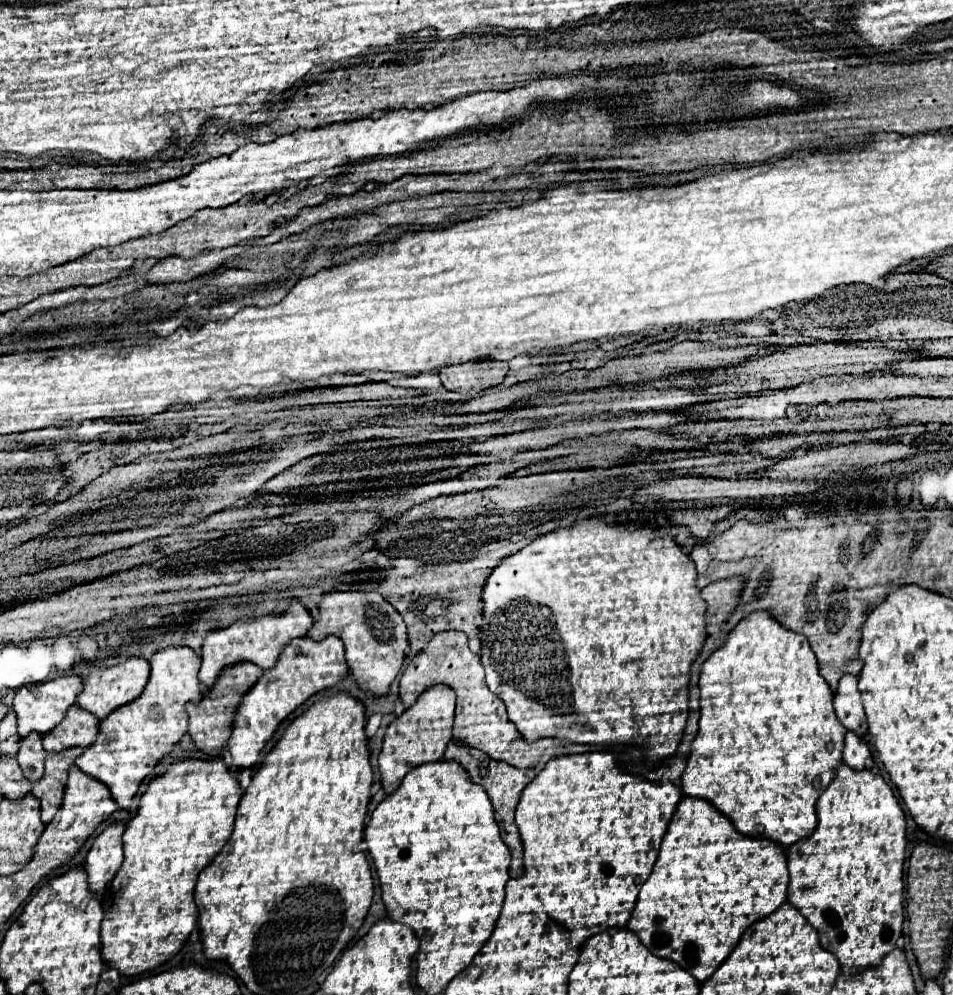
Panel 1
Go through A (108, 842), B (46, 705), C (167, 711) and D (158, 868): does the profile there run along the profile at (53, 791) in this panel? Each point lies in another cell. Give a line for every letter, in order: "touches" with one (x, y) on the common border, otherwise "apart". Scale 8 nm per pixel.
A: apart
B: apart
C: touches (78, 757)
D: apart

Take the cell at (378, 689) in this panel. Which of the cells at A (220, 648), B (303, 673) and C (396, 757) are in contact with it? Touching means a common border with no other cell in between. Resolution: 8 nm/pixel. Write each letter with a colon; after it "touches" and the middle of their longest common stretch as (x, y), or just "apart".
A: touches (311, 627)
B: touches (342, 643)
C: apart

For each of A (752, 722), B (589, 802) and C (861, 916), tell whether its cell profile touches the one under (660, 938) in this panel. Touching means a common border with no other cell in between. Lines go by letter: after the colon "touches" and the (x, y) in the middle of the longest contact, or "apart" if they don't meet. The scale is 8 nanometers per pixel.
A: touches (732, 823)
B: touches (654, 862)
C: touches (788, 875)

